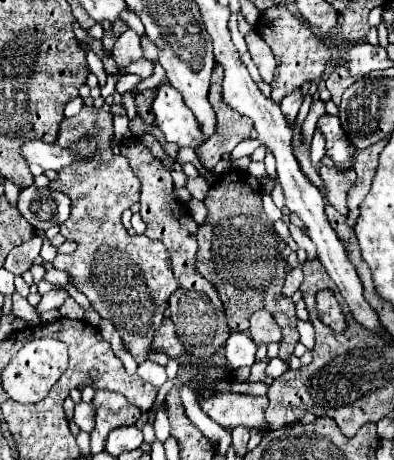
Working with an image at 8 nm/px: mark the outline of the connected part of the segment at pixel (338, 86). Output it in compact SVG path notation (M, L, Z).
M340 65L334 67L334 71L332 71L332 73L328 75L328 79L326 79L326 89L330 91L332 101L334 101L336 105L340 105L342 93L344 93L354 81L356 81L356 77L352 77L350 73L346 73Z

